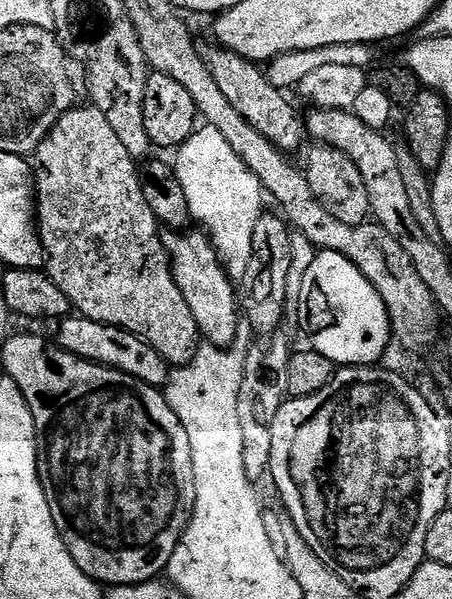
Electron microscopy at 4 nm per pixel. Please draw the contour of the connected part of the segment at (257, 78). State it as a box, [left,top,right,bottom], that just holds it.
[200,46,307,153]

